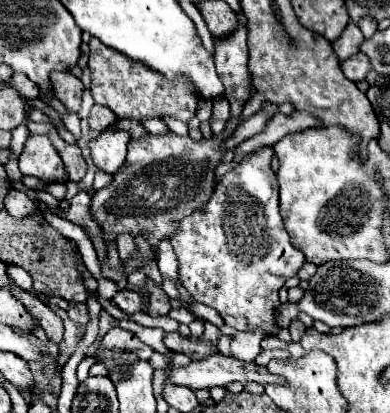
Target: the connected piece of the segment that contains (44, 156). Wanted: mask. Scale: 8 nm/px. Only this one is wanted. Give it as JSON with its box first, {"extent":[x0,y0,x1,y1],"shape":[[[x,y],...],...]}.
{"extent":[20,135,66,183],"shape":[[[30,135],[20,155],[22,175],[38,177],[44,183],[66,183],[62,159],[46,135]]]}

